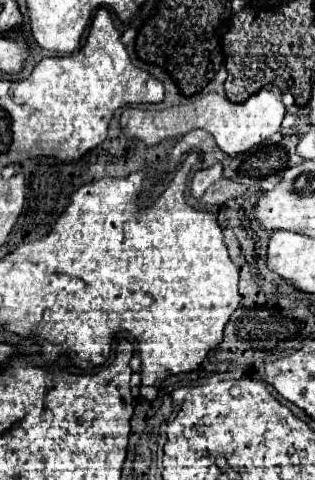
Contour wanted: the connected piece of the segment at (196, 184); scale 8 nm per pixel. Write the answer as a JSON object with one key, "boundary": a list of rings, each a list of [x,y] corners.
{"boundary":[[[216,163],[216,165],[208,167],[208,169],[196,171],[196,175],[194,175],[194,179],[192,179],[192,185],[190,185],[190,193],[192,193],[194,197],[202,197],[202,193],[204,193],[212,183],[216,183],[220,177],[222,177],[222,163]]]}

